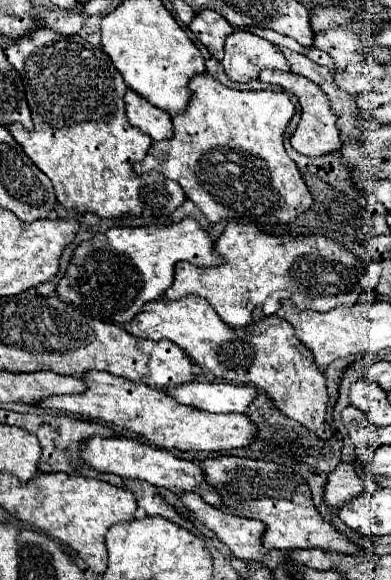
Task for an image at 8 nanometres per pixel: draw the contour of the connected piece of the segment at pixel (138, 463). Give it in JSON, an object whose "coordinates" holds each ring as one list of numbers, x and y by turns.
{"coordinates":[[93,438,89,444,85,444,85,462,91,464,91,468,99,472,111,472,123,478,137,478,145,480,157,488,167,488,167,490,179,490,179,492,197,492,203,496,203,500,215,508,225,508,227,506,221,502,219,492,205,480,201,474,203,470,187,460,181,460,173,456,167,450,161,448,151,448,139,440,133,438]]}

